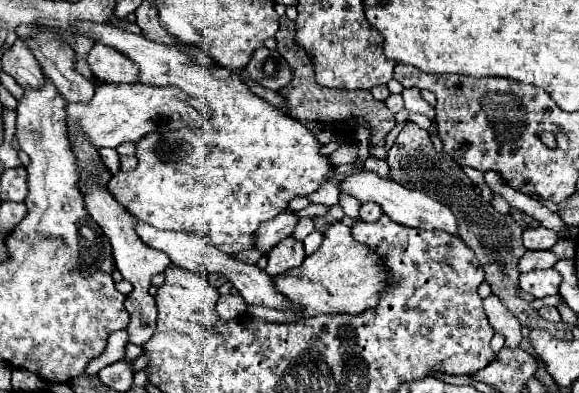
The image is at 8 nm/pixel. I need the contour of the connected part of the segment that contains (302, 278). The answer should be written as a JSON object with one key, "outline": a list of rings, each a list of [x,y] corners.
{"outline":[[[335,223],[323,233],[321,247],[307,255],[305,261],[297,269],[289,269],[281,277],[275,277],[273,283],[289,301],[297,301],[305,305],[305,313],[277,313],[273,309],[249,309],[247,311],[255,317],[263,317],[267,321],[293,321],[293,319],[307,319],[321,313],[345,313],[345,315],[359,315],[367,309],[375,309],[379,303],[379,295],[385,291],[391,273],[385,269],[385,263],[379,253],[371,251],[367,245],[357,243],[351,237],[351,229],[343,223]]]}

